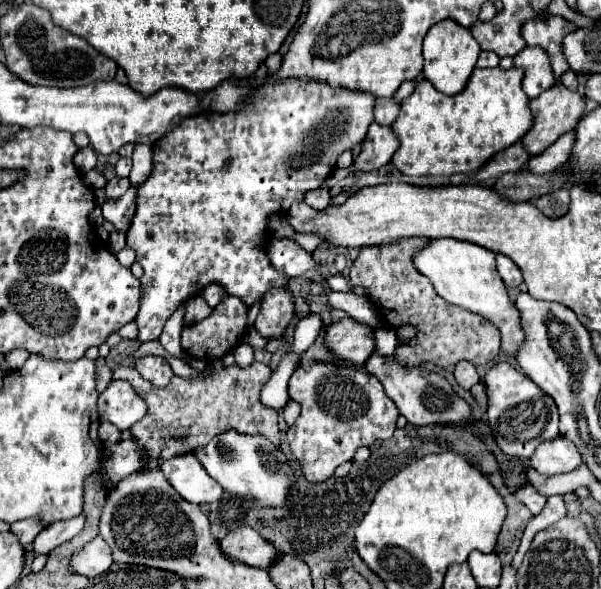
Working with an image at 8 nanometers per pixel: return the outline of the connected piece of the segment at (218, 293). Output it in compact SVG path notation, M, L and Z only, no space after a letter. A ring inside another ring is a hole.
M209 284L207 290L201 292L201 298L203 298L211 308L217 306L225 296L227 296L227 292L225 292L223 286L219 286L219 284Z

